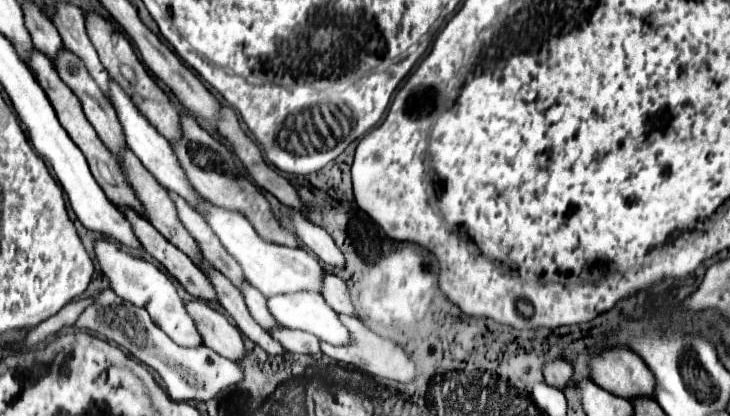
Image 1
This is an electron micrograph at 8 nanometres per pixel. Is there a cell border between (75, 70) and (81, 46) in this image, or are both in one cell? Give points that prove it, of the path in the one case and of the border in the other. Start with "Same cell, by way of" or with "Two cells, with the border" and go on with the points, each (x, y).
Two cells, with the border (65, 49), (73, 52), (84, 62), (84, 66), (88, 69), (88, 74), (95, 79), (98, 88), (105, 94), (106, 100), (111, 101)

